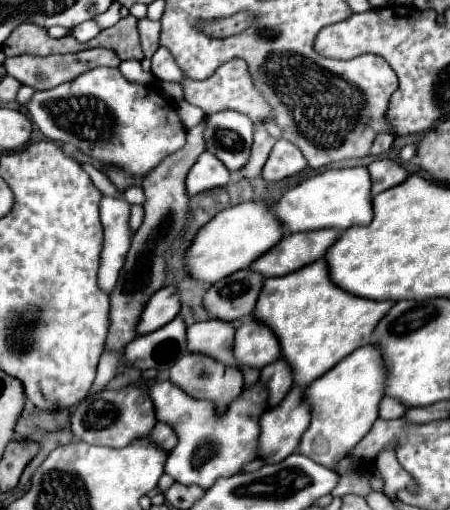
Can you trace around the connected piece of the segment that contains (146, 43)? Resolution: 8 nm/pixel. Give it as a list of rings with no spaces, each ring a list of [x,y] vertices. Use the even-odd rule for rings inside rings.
[[[139,20],[139,34],[141,34],[141,46],[145,58],[151,58],[153,52],[159,48],[159,28],[161,28],[159,22]]]

